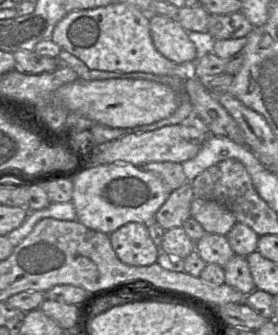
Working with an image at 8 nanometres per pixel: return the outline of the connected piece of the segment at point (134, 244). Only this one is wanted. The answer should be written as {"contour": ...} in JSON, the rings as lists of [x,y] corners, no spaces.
{"contour":[[[129,222],[109,234],[117,257],[131,266],[149,266],[157,262],[160,249],[152,241],[143,223]]]}

